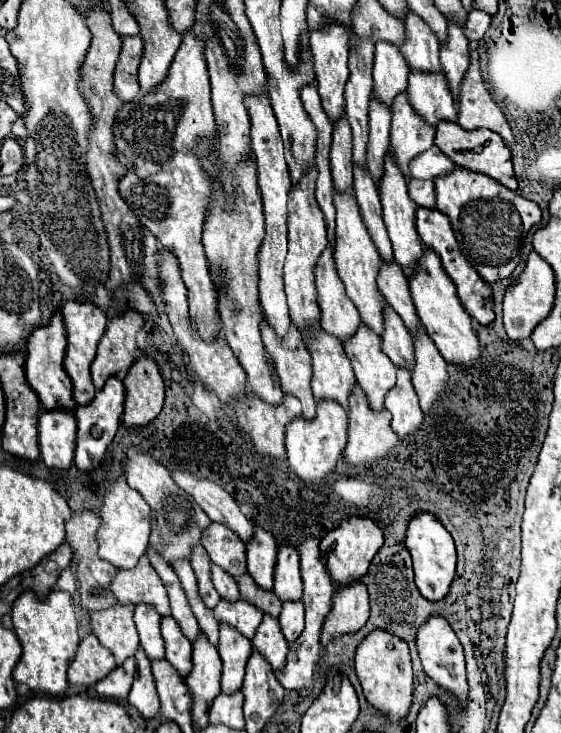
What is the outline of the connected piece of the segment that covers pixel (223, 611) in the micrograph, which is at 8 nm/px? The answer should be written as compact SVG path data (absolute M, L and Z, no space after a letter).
M220 600L218 606L214 608L214 618L220 624L234 626L242 636L252 640L260 622L262 622L262 612L256 606L252 606L250 602L244 602L244 600L238 600L234 604Z

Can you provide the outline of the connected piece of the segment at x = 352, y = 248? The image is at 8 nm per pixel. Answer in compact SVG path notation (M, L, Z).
M334 192L334 206L336 206L336 246L334 246L334 260L336 260L336 268L338 268L338 276L346 286L346 294L348 298L354 302L354 306L358 308L362 322L374 330L378 336L382 336L384 330L384 308L386 302L380 296L380 290L376 286L376 278L378 278L378 270L382 266L380 254L362 222L360 216L360 208L356 204L356 198L350 194L338 194Z

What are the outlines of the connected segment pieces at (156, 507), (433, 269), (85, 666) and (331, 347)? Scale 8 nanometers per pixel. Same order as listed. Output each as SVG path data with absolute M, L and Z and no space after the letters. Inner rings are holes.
M134 448L128 450L126 460L126 482L130 488L138 490L148 506L152 508L152 534L150 534L150 548L154 548L170 566L178 560L190 560L192 548L200 544L200 536L210 526L210 518L204 510L186 494L178 484L172 480L170 472L158 464L152 456L144 452L136 452Z
M426 248L424 256L418 264L418 272L408 282L410 282L410 294L412 294L414 306L418 310L418 316L422 320L428 336L434 340L436 348L440 350L442 358L456 366L468 366L468 364L472 366L476 362L476 358L480 358L482 346L472 328L472 318L460 304L454 282L448 278L448 274L444 272L444 268L440 264L440 258L432 250Z
M88 634L84 640L80 640L76 658L68 668L68 682L76 686L94 686L114 668L116 662L110 650L106 650L94 634Z
M324 330L310 340L308 350L312 354L312 392L316 400L334 400L348 410L348 396L356 386L354 370L344 354L342 342L326 334Z

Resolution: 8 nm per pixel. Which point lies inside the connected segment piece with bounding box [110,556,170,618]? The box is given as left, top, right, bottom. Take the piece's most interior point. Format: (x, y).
(139, 586)

